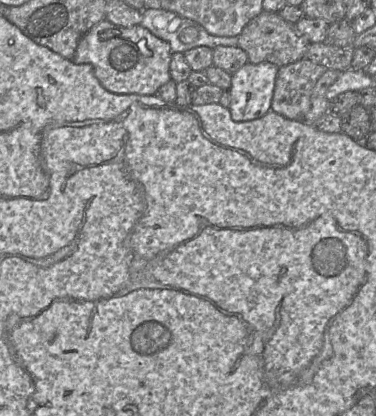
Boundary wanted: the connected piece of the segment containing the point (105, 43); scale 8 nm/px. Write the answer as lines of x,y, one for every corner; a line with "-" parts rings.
104,19
80,39
71,60
75,64
92,65
100,84
111,93
155,95
171,79
172,54
168,42
156,37
142,25
126,28

